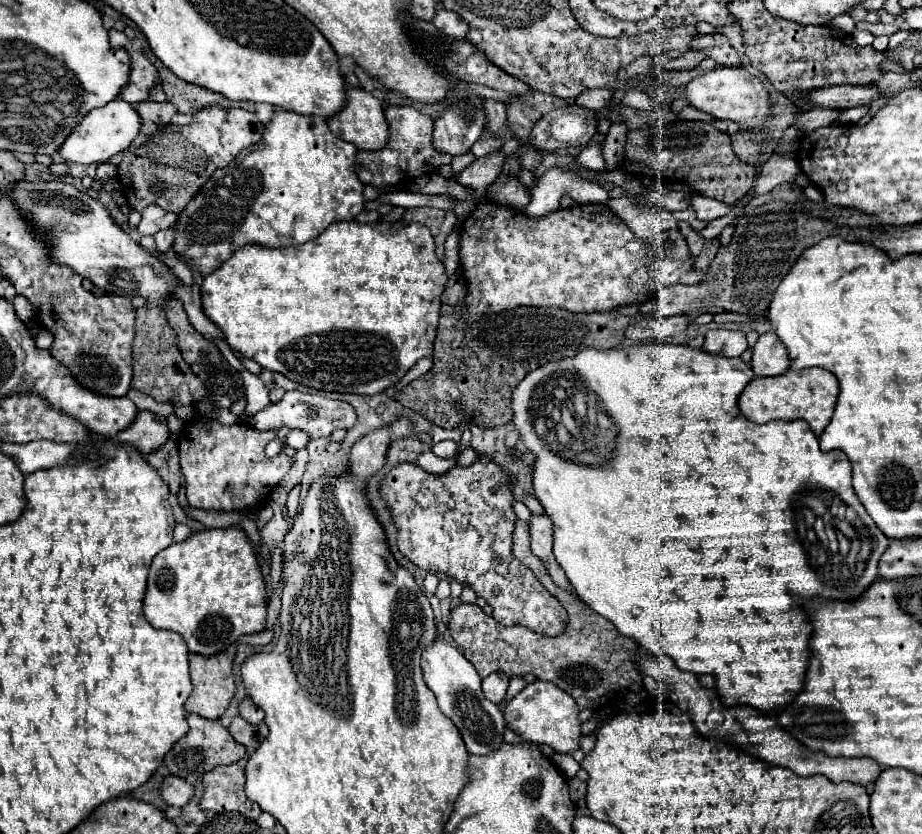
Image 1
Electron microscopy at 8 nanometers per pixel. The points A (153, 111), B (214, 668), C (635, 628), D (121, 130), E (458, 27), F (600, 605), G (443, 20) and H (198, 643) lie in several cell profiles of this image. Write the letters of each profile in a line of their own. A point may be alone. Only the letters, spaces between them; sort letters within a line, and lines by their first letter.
A
B
C F
D
E G
H

